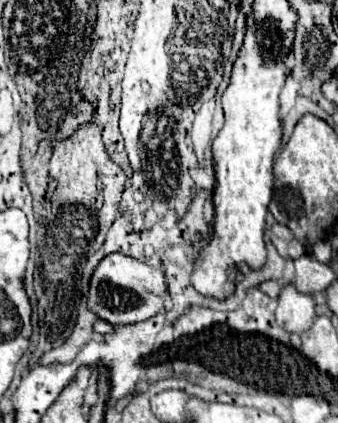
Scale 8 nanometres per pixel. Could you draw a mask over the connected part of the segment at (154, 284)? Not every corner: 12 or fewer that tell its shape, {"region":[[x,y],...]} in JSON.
{"region":[[110,254],[90,280],[88,308],[110,324],[164,310],[166,274]]}

